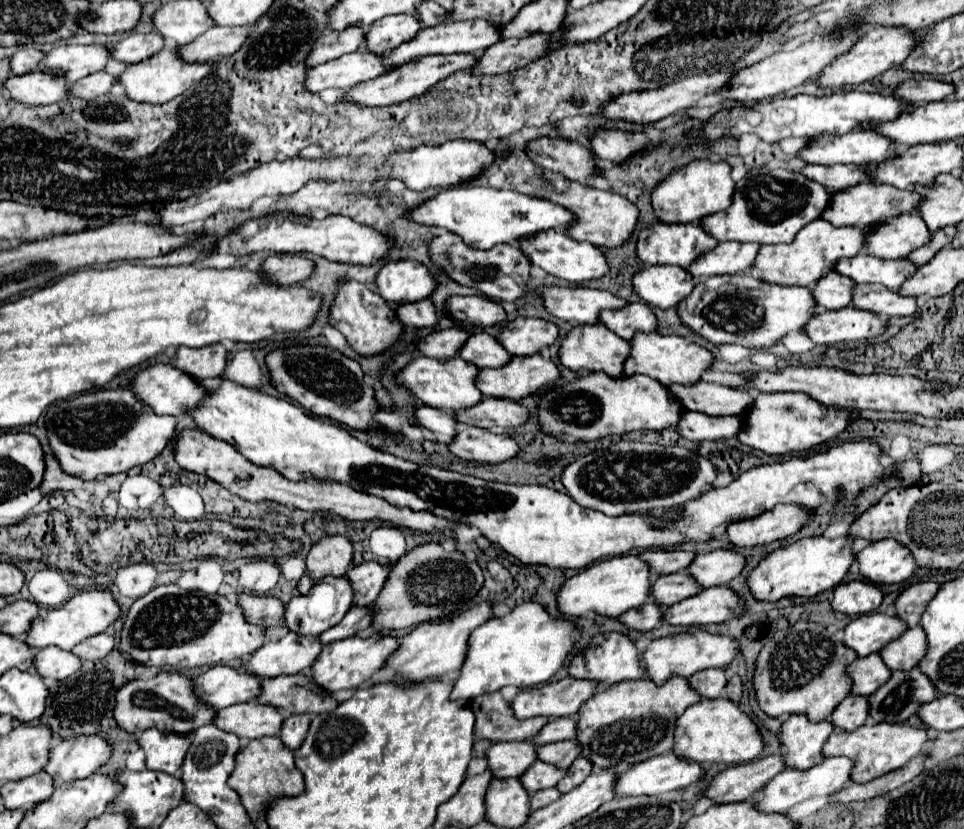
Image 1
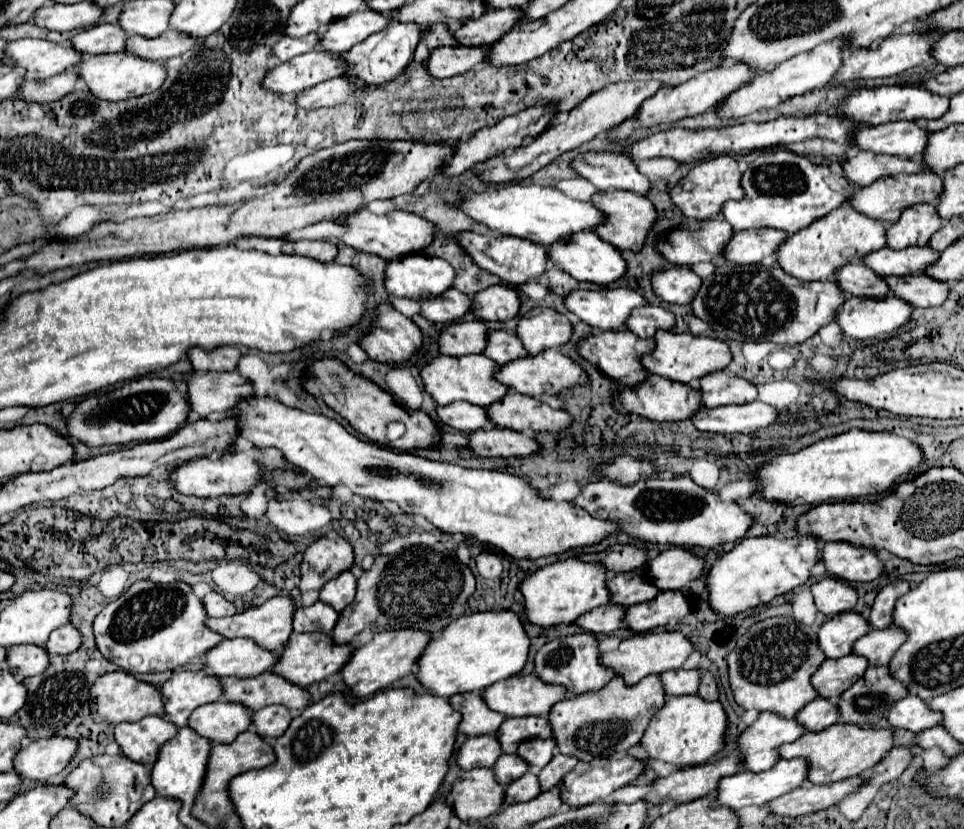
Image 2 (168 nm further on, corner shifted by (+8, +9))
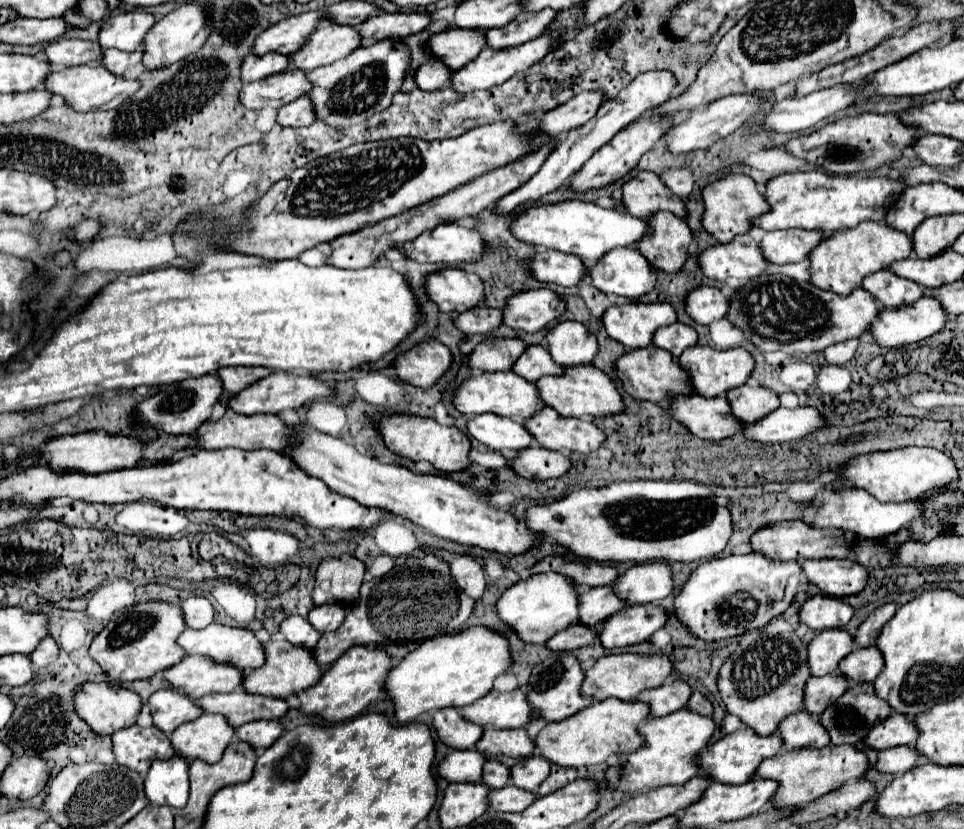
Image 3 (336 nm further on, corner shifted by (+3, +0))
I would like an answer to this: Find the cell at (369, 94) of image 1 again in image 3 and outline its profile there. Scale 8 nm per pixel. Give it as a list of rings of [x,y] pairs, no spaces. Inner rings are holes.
[[[301,96],[293,104],[285,104],[283,108],[277,110],[277,122],[281,126],[301,128],[311,126],[315,120],[317,116],[313,116],[313,100],[309,100],[309,96]]]

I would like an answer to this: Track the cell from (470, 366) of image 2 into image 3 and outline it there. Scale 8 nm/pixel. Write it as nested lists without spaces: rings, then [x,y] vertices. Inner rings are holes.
[[[477,372],[471,378],[463,380],[461,386],[451,396],[451,404],[465,416],[477,416],[483,412],[493,412],[497,416],[507,416],[511,420],[527,420],[541,408],[537,388],[533,382],[523,380],[515,372]]]

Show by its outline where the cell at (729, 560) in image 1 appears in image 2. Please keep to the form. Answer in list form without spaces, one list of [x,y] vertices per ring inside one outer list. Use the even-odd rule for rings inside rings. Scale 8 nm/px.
[[[670,547],[646,563],[646,575],[660,591],[684,589],[700,573],[702,559],[682,547]]]

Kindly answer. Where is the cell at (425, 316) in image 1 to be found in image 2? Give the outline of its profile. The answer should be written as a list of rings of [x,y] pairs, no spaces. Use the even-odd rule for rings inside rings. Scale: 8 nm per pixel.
[[[448,289],[440,299],[420,301],[420,313],[432,323],[452,323],[470,311],[472,299],[458,289]]]

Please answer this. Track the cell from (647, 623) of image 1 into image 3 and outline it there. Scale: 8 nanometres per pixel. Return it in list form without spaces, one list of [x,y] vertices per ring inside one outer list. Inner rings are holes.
[[[573,624],[565,628],[563,632],[557,632],[553,640],[547,642],[547,648],[553,652],[563,652],[563,650],[575,650],[589,646],[597,640],[597,630],[595,628],[585,628],[585,624]]]

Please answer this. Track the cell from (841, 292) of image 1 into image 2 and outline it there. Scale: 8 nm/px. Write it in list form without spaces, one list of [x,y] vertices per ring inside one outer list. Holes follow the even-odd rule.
[[[862,261],[848,263],[848,267],[842,267],[838,271],[838,283],[844,287],[846,295],[852,297],[886,297],[888,285],[884,277],[876,275],[870,267],[866,267]]]

